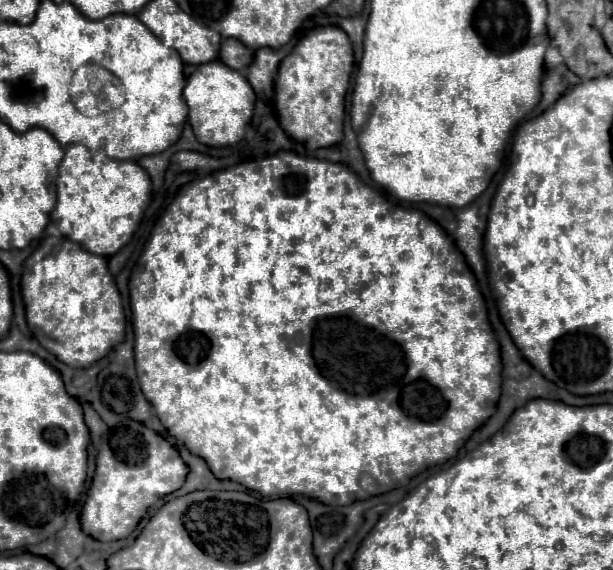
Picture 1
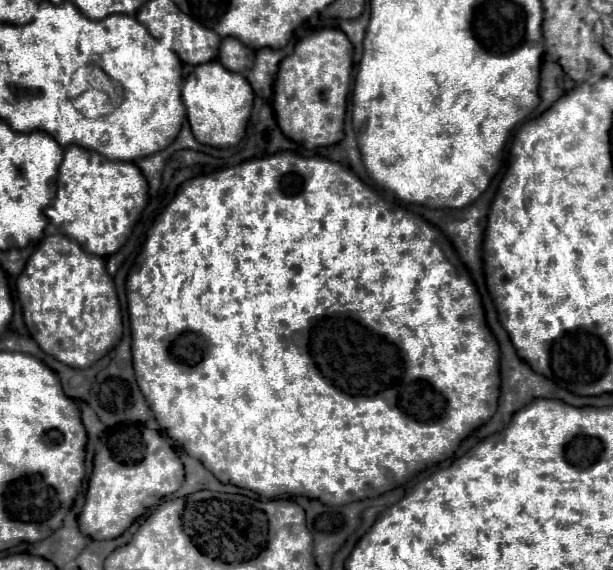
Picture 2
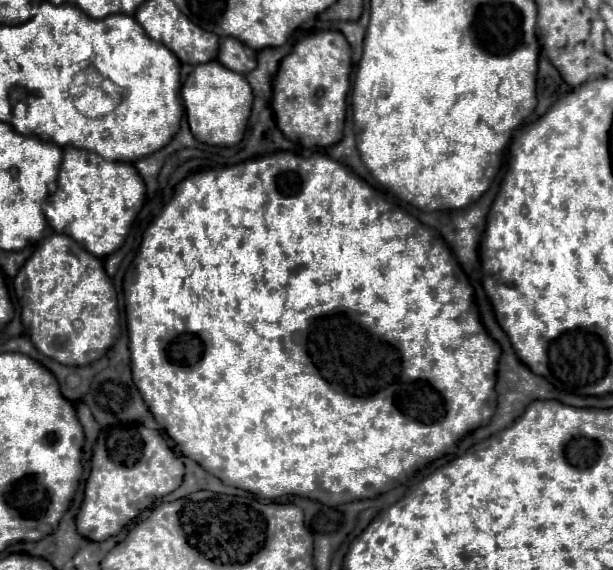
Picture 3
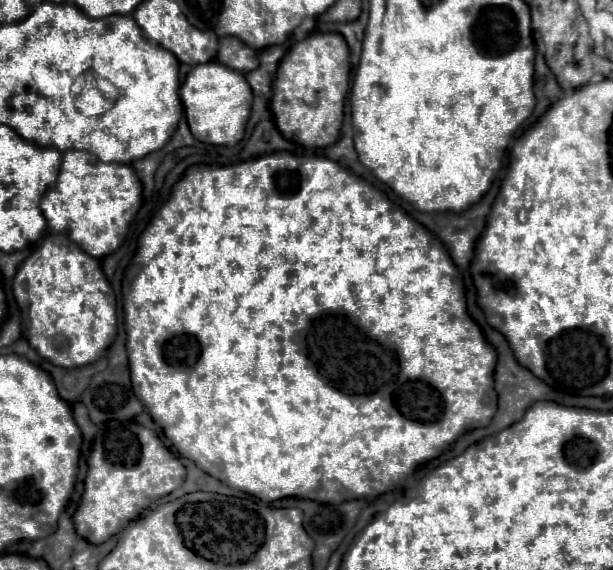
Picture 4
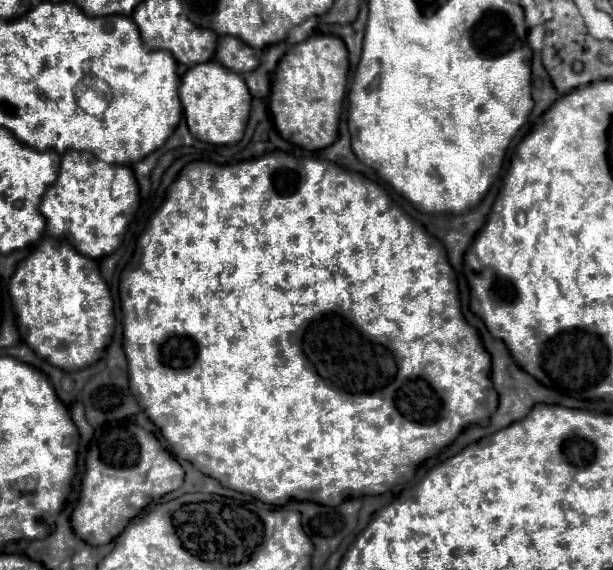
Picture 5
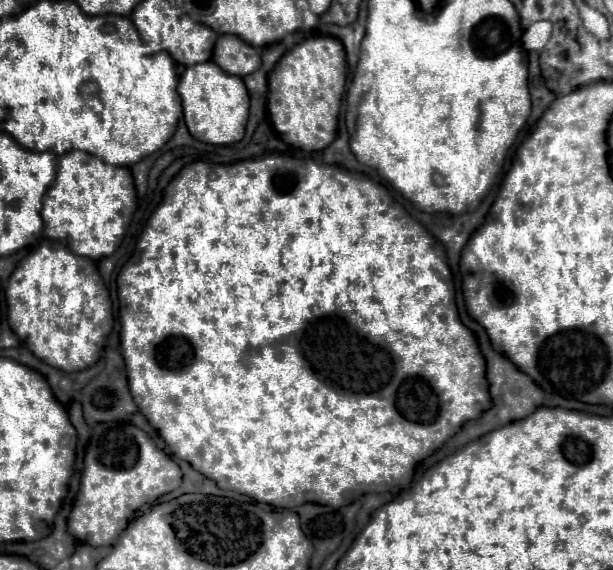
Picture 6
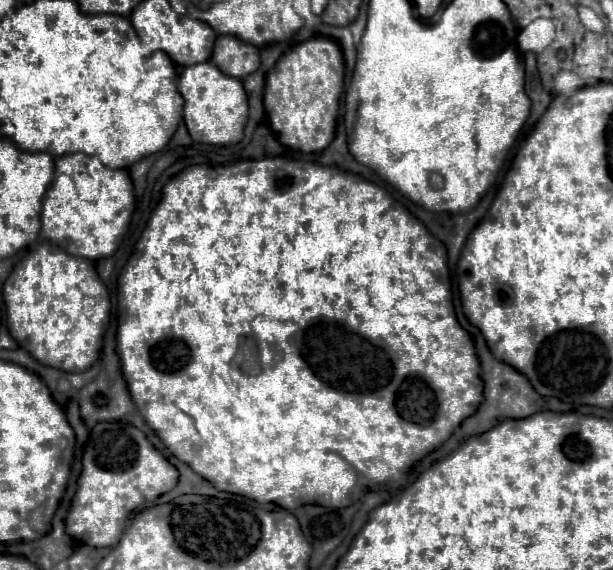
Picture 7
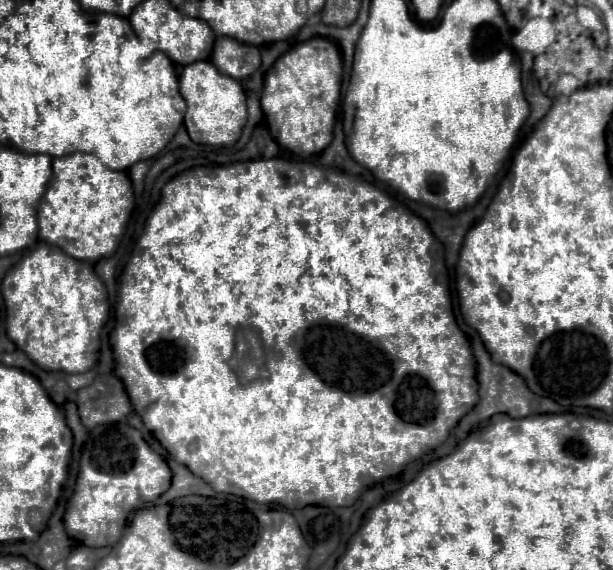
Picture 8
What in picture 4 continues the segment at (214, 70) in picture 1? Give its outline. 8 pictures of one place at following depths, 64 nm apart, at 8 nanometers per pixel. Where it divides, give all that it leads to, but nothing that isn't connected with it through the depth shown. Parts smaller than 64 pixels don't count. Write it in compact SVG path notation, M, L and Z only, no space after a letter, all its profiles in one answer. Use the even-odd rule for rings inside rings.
M220 62L198 64L186 76L180 88L180 98L186 110L188 126L196 140L216 146L234 146L242 140L252 108L252 90L244 74L230 70Z

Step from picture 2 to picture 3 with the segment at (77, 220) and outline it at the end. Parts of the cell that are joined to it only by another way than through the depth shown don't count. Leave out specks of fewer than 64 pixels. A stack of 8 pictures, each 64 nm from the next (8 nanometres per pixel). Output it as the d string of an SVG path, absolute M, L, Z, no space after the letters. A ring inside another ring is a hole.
M66 148L58 174L58 190L48 198L44 214L56 232L72 236L88 252L102 258L118 250L144 204L146 184L134 164L108 162L96 152Z

